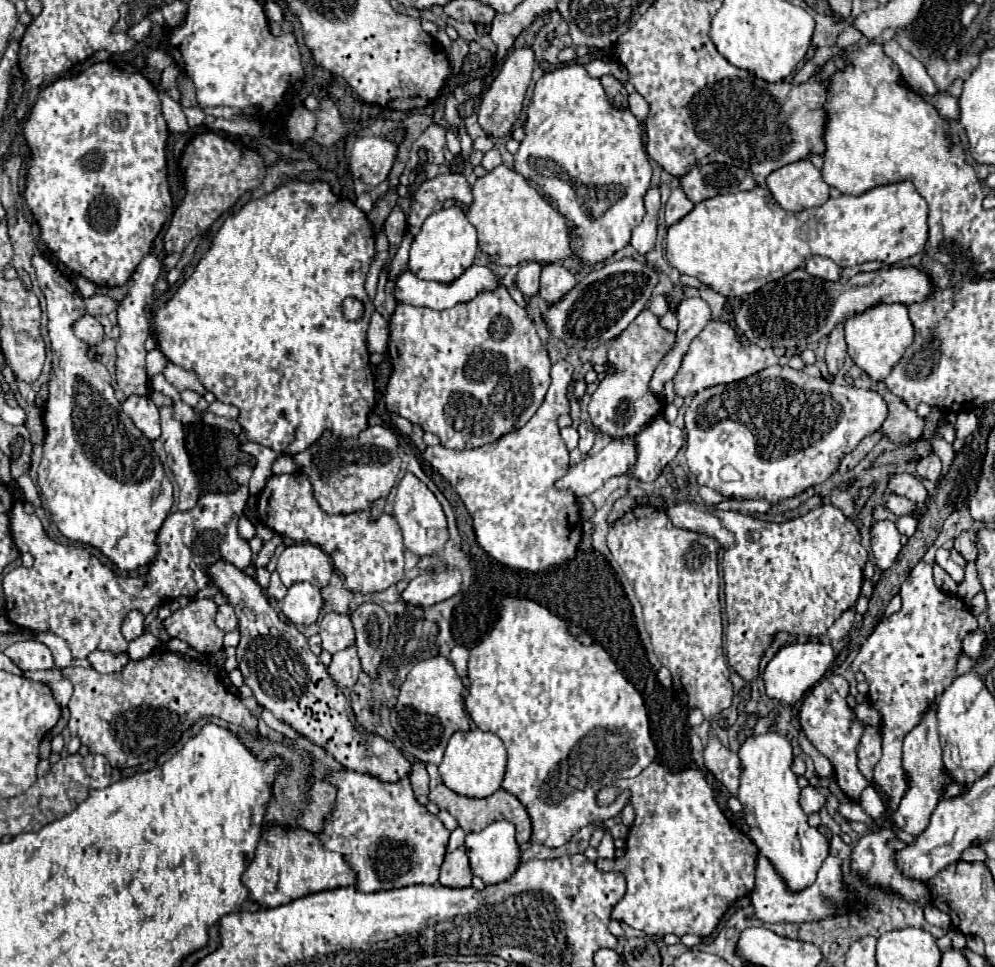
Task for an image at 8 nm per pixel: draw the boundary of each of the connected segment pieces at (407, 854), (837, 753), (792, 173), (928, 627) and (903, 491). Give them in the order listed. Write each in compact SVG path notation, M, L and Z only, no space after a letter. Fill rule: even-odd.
M331 772L331 784L337 788L337 810L329 816L327 828L317 834L325 850L339 852L357 874L357 890L381 892L415 884L437 884L439 870L449 840L449 830L437 816L431 816L425 806L413 798L409 778L395 784L385 784L369 774L357 772Z
M837 674L823 676L804 699L799 712L799 722L811 744L823 756L827 756L831 764L837 768L839 788L847 794L851 802L861 802L861 792L869 784L857 768L857 748L865 730L865 724L855 716L853 708L847 704L845 700L847 694L849 694L849 682L843 676L837 676Z
M799 160L771 172L767 188L787 212L801 212L829 200L829 186L809 160Z
M919 562L899 592L903 600L903 608L893 614L885 616L873 630L873 634L865 640L861 646L857 658L853 660L853 670L861 670L869 684L869 702L875 710L881 712L883 724L881 724L881 736L883 736L883 756L879 764L875 766L875 780L881 786L885 794L891 796L891 808L895 810L899 806L901 796L907 790L907 780L901 768L901 746L903 746L903 734L913 730L921 720L927 708L937 706L939 694L955 680L955 664L961 654L961 644L967 634L973 634L979 630L977 618L967 610L961 598L953 594L945 594L941 588L933 582L933 570L931 564Z
M899 474L899 476L895 476L895 478L889 482L889 488L891 488L895 494L913 500L921 512L925 510L927 492L925 492L925 488L921 486L919 480L915 480L915 478L907 476L907 474Z

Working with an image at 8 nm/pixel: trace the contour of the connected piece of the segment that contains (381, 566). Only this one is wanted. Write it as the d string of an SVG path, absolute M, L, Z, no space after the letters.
M305 474L271 476L261 490L261 504L263 506L257 506L261 524L297 544L309 542L323 548L333 558L335 568L345 576L345 590L373 594L383 592L403 580L405 546L401 530L391 514L381 514L375 520L371 518L369 510L331 516L315 502L311 482Z

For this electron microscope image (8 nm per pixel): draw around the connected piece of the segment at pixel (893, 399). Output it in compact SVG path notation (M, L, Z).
M885 386L879 390L879 394L885 398L889 406L889 416L883 422L885 436L895 444L905 444L909 440L921 438L921 432L925 428L925 418L917 416L915 410L907 408L907 404L899 396L891 394Z

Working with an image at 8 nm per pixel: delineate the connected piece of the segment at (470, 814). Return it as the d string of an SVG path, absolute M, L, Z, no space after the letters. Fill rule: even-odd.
M439 784L435 790L431 790L429 800L431 800L433 804L437 804L439 810L447 810L447 812L459 822L459 826L461 826L465 832L479 832L479 830L487 828L491 822L507 820L507 822L515 824L515 828L517 828L517 832L515 832L517 842L519 842L521 846L529 842L529 836L531 836L531 820L529 820L529 814L527 814L527 810L523 808L523 804L521 804L513 794L509 794L509 792L505 792L505 790L499 790L499 792L495 792L493 796L479 800L479 798L459 796L459 794L455 794L453 790L449 790L445 784Z

